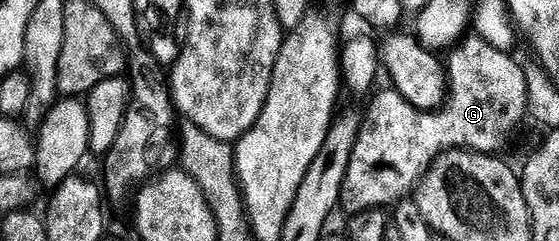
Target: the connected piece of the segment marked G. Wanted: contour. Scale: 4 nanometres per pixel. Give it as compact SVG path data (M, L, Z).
M467 36L462 39L450 51L450 60L446 63L446 74L449 79L449 95L446 97L445 105L432 112L418 110L413 104L409 103L400 95L396 93L394 89L387 88L383 90L371 103L367 106L367 115L361 118L359 122L359 135L357 136L357 144L353 144L353 152L351 153L351 159L349 160L349 168L345 172L345 180L343 181L343 191L339 197L342 209L347 209L348 215L360 214L361 211L374 210L378 208L387 208L392 204L398 203L401 199L410 195L414 191L415 187L419 185L420 179L423 178L423 173L428 169L432 162L439 157L446 150L452 150L454 148L462 148L466 151L472 151L480 156L495 156L500 153L499 149L510 140L515 134L515 129L523 122L523 117L528 117L528 103L527 103L527 71L523 66L519 67L514 62L512 55L506 50L498 50L493 47L492 44L486 42L485 39L478 36Z

